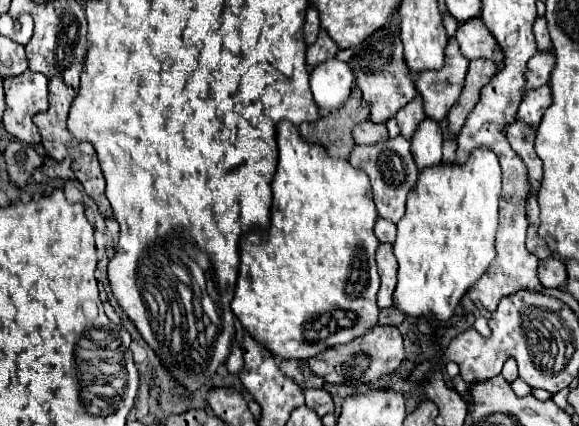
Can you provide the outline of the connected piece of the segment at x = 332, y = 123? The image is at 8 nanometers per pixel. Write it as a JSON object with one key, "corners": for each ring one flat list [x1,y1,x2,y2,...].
{"corners":[[358,88,352,90,344,108,334,114,320,116,314,124,302,124,298,130,310,144,320,144,332,158,348,160,350,150,356,146,352,128,370,116,368,104,362,100]]}

